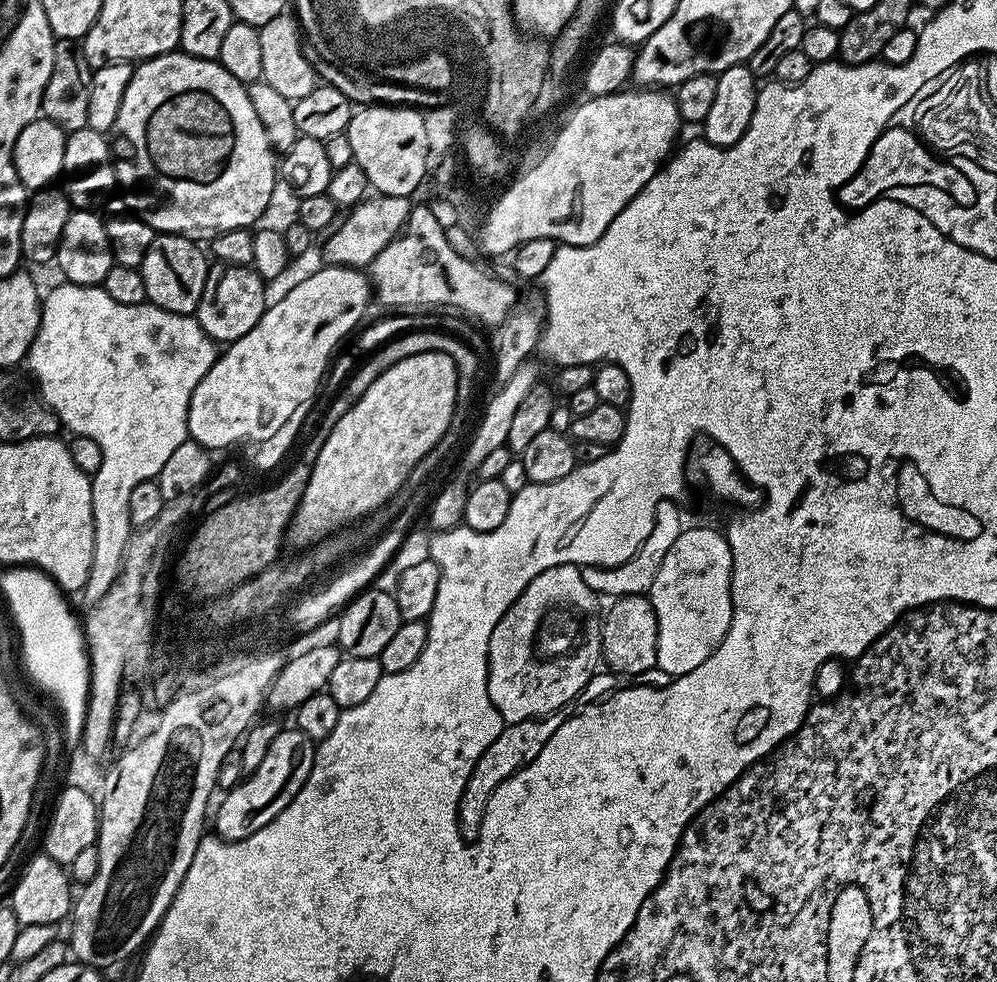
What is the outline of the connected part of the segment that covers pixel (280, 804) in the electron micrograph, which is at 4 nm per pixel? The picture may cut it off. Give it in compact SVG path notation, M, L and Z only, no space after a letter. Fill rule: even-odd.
M288 726L280 731L278 738L274 738L274 742L270 742L270 750L266 753L266 758L262 758L261 764L258 765L258 770L247 773L240 783L233 788L227 789L223 793L224 801L217 808L215 805L215 835L219 836L221 840L235 842L242 838L250 838L250 834L254 834L254 830L262 830L262 826L266 826L266 822L270 822L279 812L286 810L286 806L292 801L294 794L298 794L298 790L302 790L302 786L310 774L310 766L314 766L315 753L316 744L314 741L306 734L299 732L296 727Z

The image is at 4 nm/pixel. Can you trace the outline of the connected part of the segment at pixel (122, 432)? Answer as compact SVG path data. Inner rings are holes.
M60 282L57 288L50 289L43 297L38 334L28 351L26 368L29 368L36 375L34 384L38 389L38 395L51 408L52 413L58 417L61 425L65 429L69 428L69 433L72 436L94 438L94 442L98 442L98 446L102 446L102 454L104 455L102 466L97 470L95 476L91 477L91 512L94 514L94 554L90 562L88 581L82 589L82 596L88 599L87 603L89 605L97 604L104 597L106 590L110 590L110 586L114 584L120 573L120 568L124 565L124 551L134 531L130 522L130 490L134 490L134 486L138 486L138 482L155 480L159 476L162 466L166 466L166 461L170 459L170 454L174 454L174 450L178 450L178 446L182 446L182 442L189 439L188 411L190 410L190 398L194 394L198 382L202 382L202 378L206 378L210 366L214 366L217 355L217 341L211 340L206 334L206 330L202 330L202 326L196 320L195 315L183 316L182 314L174 314L170 310L162 310L158 305L147 302L135 304L134 306L122 306L118 302L114 302L114 298L110 298L110 294L106 294L106 290L102 286L93 286L91 284Z

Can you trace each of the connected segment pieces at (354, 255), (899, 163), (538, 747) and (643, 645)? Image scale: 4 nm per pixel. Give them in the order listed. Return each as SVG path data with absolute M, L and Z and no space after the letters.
M369 195L323 237L325 240L320 256L324 260L321 261L330 268L367 269L372 260L378 258L378 254L382 254L382 250L386 250L386 246L390 246L390 242L403 233L413 207L413 201L407 196Z
M879 123L876 128L878 130L892 130L886 136L882 136L878 140L878 144L872 150L872 156L868 159L866 168L862 172L862 176L858 176L858 180L854 180L852 184L848 184L844 190L836 192L837 204L842 210L848 210L848 206L864 206L870 196L878 194L880 190L888 188L888 186L898 186L898 184L938 184L940 188L944 188L946 192L954 194L958 202L972 206L974 202L974 194L972 188L968 186L966 178L962 174L956 174L956 170L950 170L949 166L936 164L924 150L920 150L920 146L916 142L938 142L938 134L930 134L928 126L926 128L916 128L916 126L900 126L900 124Z
M561 710L552 712L548 716L540 716L537 720L509 724L501 727L500 733L487 741L482 758L478 758L478 762L462 790L462 798L456 815L460 827L460 837L465 842L474 841L480 836L490 798L497 795L499 789L496 787L503 780L510 779L511 776L513 779L525 764L536 760L538 754L542 754L542 746L546 746L546 742L550 742L550 738L554 738L554 730L558 730L558 726L562 726L562 722L566 722L568 718L569 713Z
M647 595L621 596L611 601L612 609L602 616L600 625L600 654L611 671L634 678L656 667L658 650L658 618Z

